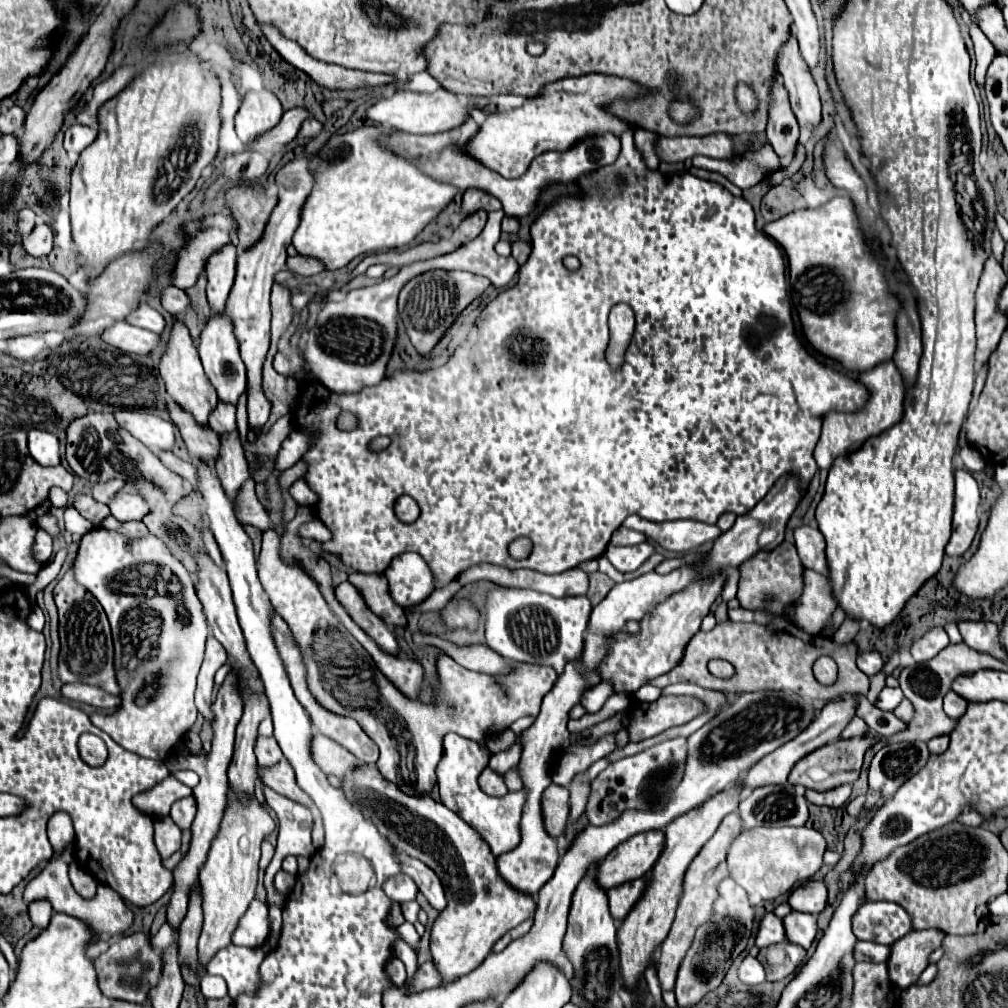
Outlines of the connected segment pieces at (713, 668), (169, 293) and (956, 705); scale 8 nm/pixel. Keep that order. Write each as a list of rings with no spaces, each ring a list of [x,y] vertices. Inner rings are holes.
[[[711,660],[708,663],[708,670],[715,677],[721,677],[721,679],[729,679],[735,673],[735,667],[725,660]]]
[[[167,287],[165,293],[161,295],[161,303],[163,303],[163,309],[167,309],[175,317],[185,313],[191,307],[189,295],[177,287]]]
[[[949,691],[949,693],[945,695],[945,699],[943,699],[943,709],[945,709],[945,713],[947,713],[949,717],[959,719],[959,717],[965,713],[965,709],[967,709],[967,701],[965,701],[963,697],[955,695],[953,691]]]

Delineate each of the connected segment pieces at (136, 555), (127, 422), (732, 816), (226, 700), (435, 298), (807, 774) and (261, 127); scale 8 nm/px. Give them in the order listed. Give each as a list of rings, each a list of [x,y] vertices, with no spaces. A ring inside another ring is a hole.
[[[93,529],[83,535],[73,575],[79,585],[93,593],[109,617],[115,645],[115,671],[123,697],[123,705],[115,715],[91,715],[91,723],[123,749],[165,761],[165,755],[171,755],[171,747],[185,737],[197,717],[193,695],[205,651],[207,623],[191,577],[169,555],[161,539],[149,535],[129,543],[109,529]],[[157,573],[165,573],[165,589],[155,587],[161,581]],[[177,605],[185,605],[189,621],[177,621]],[[151,673],[161,673],[161,679],[157,679],[159,687],[153,697],[141,695]]]
[[[123,409],[115,413],[117,423],[127,429],[133,437],[137,437],[141,443],[145,443],[153,451],[173,451],[175,447],[175,425],[170,420],[169,415],[166,419],[161,419],[157,415],[148,412],[147,409]]]
[[[729,813],[719,829],[715,831],[715,835],[703,845],[703,849],[699,851],[699,855],[693,859],[693,863],[689,865],[687,873],[685,873],[685,883],[683,883],[683,897],[679,901],[677,907],[677,917],[673,921],[673,929],[669,931],[669,937],[663,941],[661,945],[661,957],[657,959],[657,977],[661,983],[663,991],[673,991],[675,989],[675,977],[677,977],[677,969],[685,957],[685,951],[689,949],[695,929],[705,923],[711,915],[713,909],[713,901],[717,897],[717,885],[723,877],[727,877],[727,865],[725,865],[725,855],[727,849],[731,845],[731,841],[741,833],[741,819],[737,813]]]
[[[231,673],[225,679],[225,683],[221,685],[215,703],[211,705],[211,711],[213,711],[213,745],[211,745],[211,751],[205,753],[205,755],[171,755],[175,759],[167,759],[167,767],[171,769],[171,773],[191,769],[201,777],[201,783],[193,791],[195,799],[197,799],[197,817],[195,817],[193,827],[191,827],[191,831],[193,831],[191,849],[183,857],[179,867],[173,871],[173,875],[175,875],[175,893],[173,893],[173,897],[169,901],[169,907],[167,907],[167,921],[171,925],[175,925],[175,927],[179,927],[179,923],[183,921],[183,917],[187,913],[189,887],[195,883],[195,879],[199,875],[199,867],[205,863],[209,845],[211,845],[211,841],[213,841],[213,837],[215,837],[215,833],[219,829],[223,809],[225,809],[225,799],[227,799],[227,789],[229,789],[227,769],[229,769],[229,761],[233,757],[235,729],[237,729],[237,723],[241,721],[241,713],[243,713],[243,703],[241,697],[239,697],[239,689],[237,689],[237,685],[233,681],[235,681],[235,675]]]
[[[427,271],[405,283],[399,293],[399,315],[405,331],[421,355],[429,355],[433,347],[441,341],[447,329],[455,323],[457,315],[463,313],[475,299],[479,299],[491,283],[469,271]]]
[[[857,737],[857,739],[847,739],[847,741],[839,739],[835,743],[823,745],[821,749],[815,749],[807,757],[803,757],[793,767],[793,771],[789,775],[789,783],[805,785],[807,789],[815,789],[815,791],[829,791],[829,789],[835,789],[835,787],[845,785],[845,783],[855,783],[859,779],[859,771],[861,771],[861,765],[863,765],[863,755],[873,743],[875,743],[875,739]]]
[[[251,91],[245,95],[237,115],[235,115],[235,131],[237,137],[249,145],[249,141],[257,141],[261,133],[277,127],[281,121],[283,109],[279,99],[271,91]]]

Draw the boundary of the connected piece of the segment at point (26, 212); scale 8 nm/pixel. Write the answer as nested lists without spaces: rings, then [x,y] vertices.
[[[21,209],[19,211],[19,231],[21,231],[21,235],[29,233],[35,227],[35,219],[37,219],[35,211],[31,211],[31,209]]]

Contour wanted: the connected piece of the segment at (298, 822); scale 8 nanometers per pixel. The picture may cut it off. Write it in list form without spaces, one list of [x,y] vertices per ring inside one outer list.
[[[265,787],[263,789],[265,791],[265,799],[267,799],[267,805],[277,813],[277,817],[279,817],[279,839],[277,839],[277,851],[275,851],[275,855],[273,855],[273,861],[269,863],[269,867],[267,867],[267,871],[265,871],[265,889],[267,889],[267,903],[271,905],[279,905],[279,907],[283,907],[283,901],[285,901],[285,897],[283,895],[279,895],[279,893],[275,893],[275,889],[273,889],[273,877],[275,877],[275,873],[281,869],[281,861],[287,857],[287,855],[305,855],[305,857],[311,857],[313,853],[315,853],[315,847],[311,845],[311,829],[313,829],[313,815],[311,815],[311,811],[307,809],[307,807],[303,807],[301,803],[295,803],[295,801],[291,801],[291,799],[287,799],[287,797],[283,797],[283,795],[279,795],[279,793],[275,793],[273,789],[269,789],[269,787]]]

